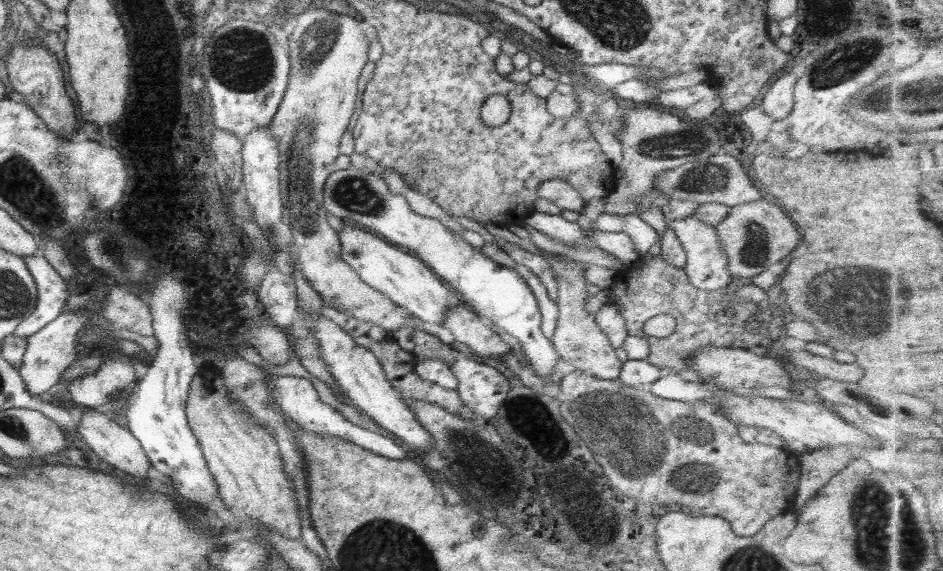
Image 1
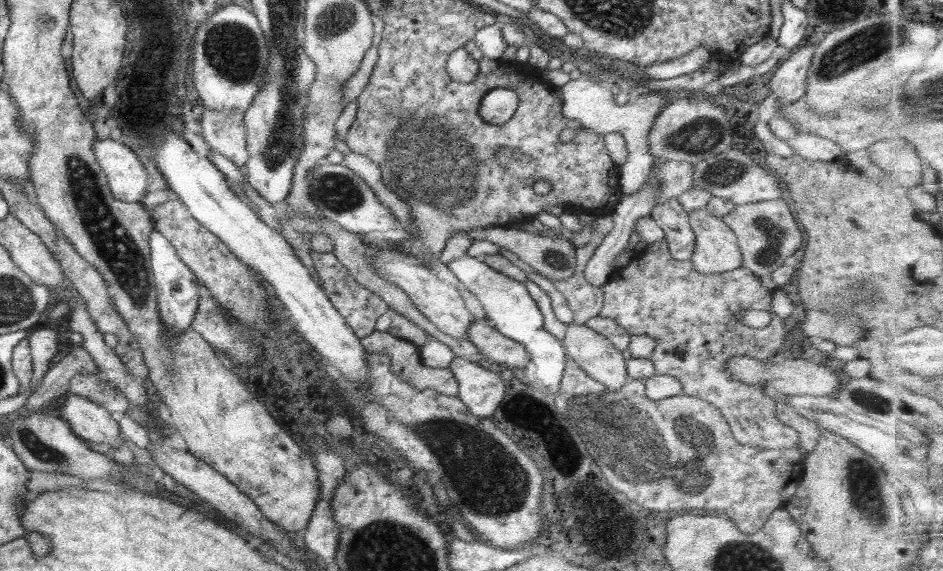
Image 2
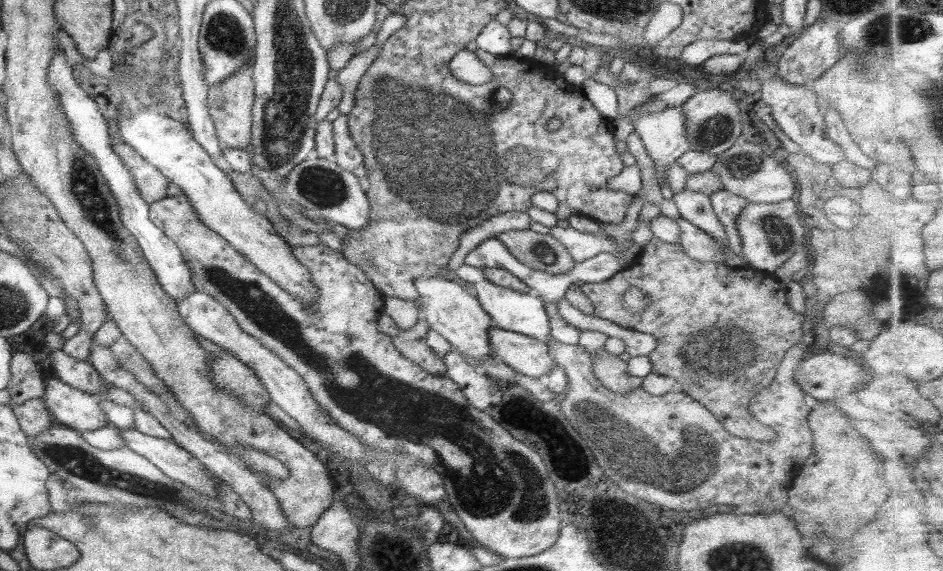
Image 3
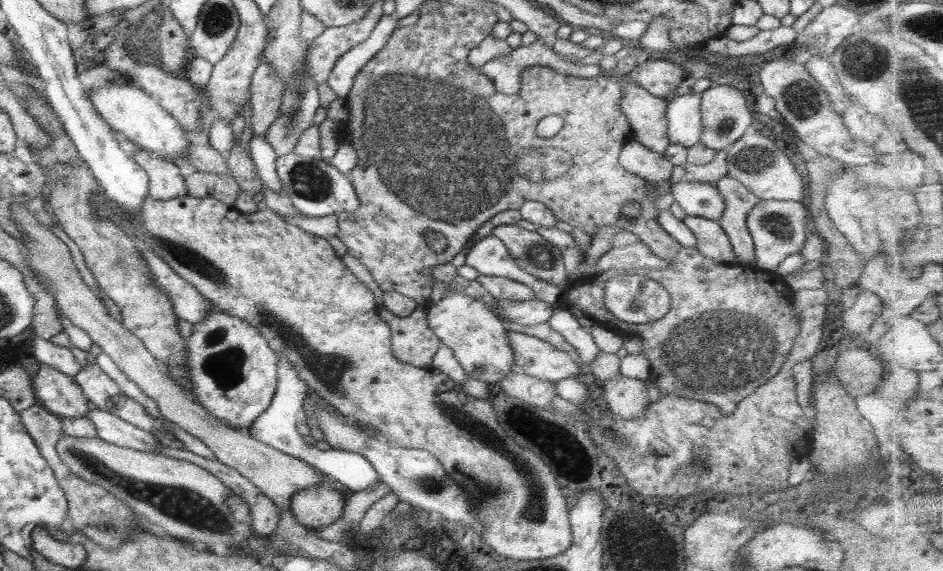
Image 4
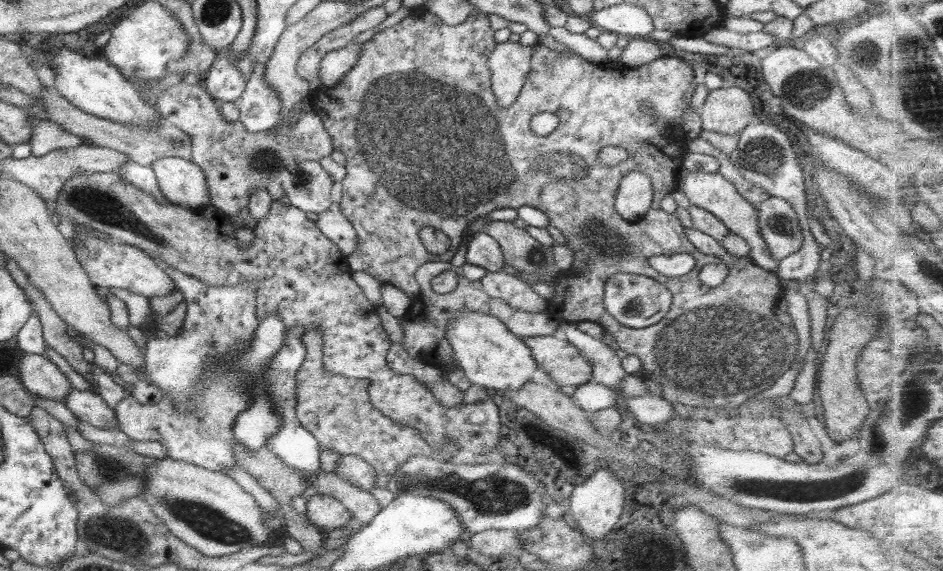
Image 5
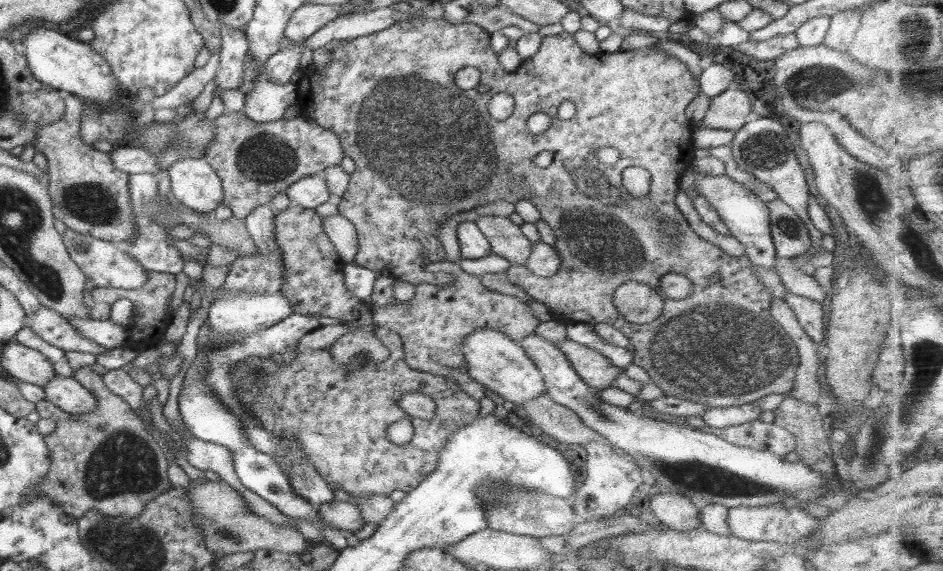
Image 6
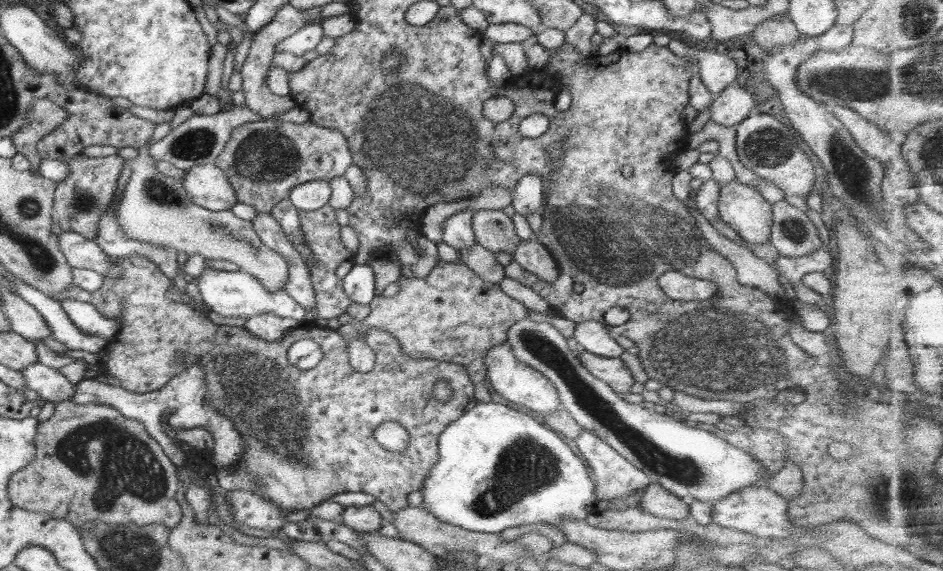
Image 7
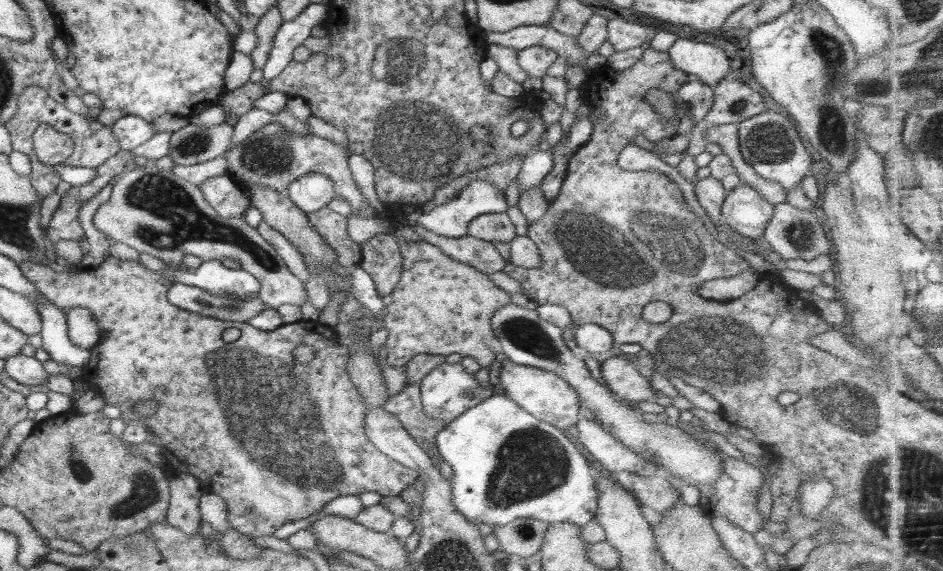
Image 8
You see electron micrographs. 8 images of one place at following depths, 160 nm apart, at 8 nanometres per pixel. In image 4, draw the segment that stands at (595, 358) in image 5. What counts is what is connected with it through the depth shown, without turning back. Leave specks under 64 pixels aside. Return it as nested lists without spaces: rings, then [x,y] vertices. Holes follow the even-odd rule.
[[[554,308],[548,324],[577,350],[578,360],[582,362],[583,368],[587,370],[591,367],[591,362],[601,350],[576,317],[569,310]]]

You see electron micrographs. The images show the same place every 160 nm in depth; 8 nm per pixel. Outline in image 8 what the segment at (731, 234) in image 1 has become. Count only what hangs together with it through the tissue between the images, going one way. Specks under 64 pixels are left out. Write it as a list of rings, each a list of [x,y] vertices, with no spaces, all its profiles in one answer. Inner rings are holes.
[[[784,202],[774,205],[772,218],[764,229],[762,238],[770,243],[772,250],[780,254],[783,260],[803,258],[812,260],[817,256],[832,256],[833,244],[831,243],[813,211],[804,211]]]

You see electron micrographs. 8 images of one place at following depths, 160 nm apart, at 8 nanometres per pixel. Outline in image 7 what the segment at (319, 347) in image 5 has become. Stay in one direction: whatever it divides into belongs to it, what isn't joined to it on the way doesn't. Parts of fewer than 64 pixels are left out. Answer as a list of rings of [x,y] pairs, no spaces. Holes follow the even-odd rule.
[[[138,255],[114,258],[113,261],[117,264],[117,268],[121,270],[121,274],[117,278],[111,278],[111,276],[104,276],[102,286],[94,291],[89,292],[81,287],[74,284],[70,285],[66,290],[60,291],[55,294],[57,301],[62,302],[66,299],[80,300],[80,302],[90,302],[92,306],[96,307],[96,310],[104,316],[104,318],[118,319],[121,322],[120,330],[116,336],[107,342],[107,346],[104,353],[108,355],[108,361],[106,363],[100,363],[98,367],[99,372],[108,372],[120,381],[121,387],[129,390],[133,393],[144,394],[159,388],[162,388],[167,382],[175,377],[180,371],[187,369],[191,364],[186,365],[174,365],[173,360],[176,354],[184,354],[187,356],[198,356],[198,364],[205,374],[205,381],[207,391],[205,394],[205,401],[207,405],[210,405],[213,409],[220,411],[229,421],[232,421],[234,428],[240,432],[243,436],[243,445],[245,446],[245,453],[243,460],[238,462],[234,469],[242,469],[248,471],[255,478],[255,486],[253,486],[253,492],[257,495],[266,498],[267,501],[273,502],[277,507],[281,508],[281,513],[298,512],[304,509],[311,509],[313,506],[319,505],[322,501],[329,500],[334,494],[346,493],[346,492],[365,492],[366,494],[373,494],[375,500],[380,500],[386,505],[391,511],[397,511],[401,508],[409,506],[407,498],[410,492],[420,491],[425,474],[431,469],[432,465],[438,460],[438,441],[439,436],[444,432],[446,426],[451,422],[454,422],[461,414],[464,414],[468,408],[476,406],[478,398],[475,396],[475,386],[472,384],[471,378],[467,373],[464,366],[457,365],[449,362],[440,360],[434,360],[433,358],[412,358],[408,356],[402,349],[400,344],[396,342],[396,338],[392,338],[392,334],[388,334],[387,330],[382,329],[368,329],[368,332],[364,334],[364,342],[367,344],[368,349],[374,352],[374,363],[373,369],[370,372],[363,373],[358,372],[352,368],[349,363],[348,354],[348,341],[344,338],[340,338],[338,331],[329,329],[328,327],[315,328],[311,327],[308,329],[306,324],[300,325],[294,330],[290,330],[288,335],[280,342],[264,342],[264,340],[258,339],[258,337],[248,333],[248,330],[241,326],[226,326],[225,324],[214,324],[209,318],[207,313],[195,311],[190,305],[181,302],[172,302],[168,298],[167,292],[173,285],[174,281],[167,276],[162,274],[162,271],[147,258],[142,258]],[[302,339],[314,340],[319,343],[322,351],[322,360],[311,369],[300,370],[293,364],[290,364],[287,359],[287,352],[290,346],[294,342]],[[445,380],[451,386],[452,394],[451,397],[445,402],[440,402],[433,395],[433,386],[439,381]],[[383,421],[398,421],[404,428],[409,432],[410,443],[404,452],[394,452],[393,450],[386,450],[380,443],[374,438],[375,428]]]

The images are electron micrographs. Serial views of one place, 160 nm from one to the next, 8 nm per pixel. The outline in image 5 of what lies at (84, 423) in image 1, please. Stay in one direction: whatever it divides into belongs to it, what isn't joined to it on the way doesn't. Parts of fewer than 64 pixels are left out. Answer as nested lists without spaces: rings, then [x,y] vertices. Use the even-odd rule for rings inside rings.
[[[24,353],[17,369],[21,383],[32,395],[63,402],[73,389],[66,375],[45,356]]]

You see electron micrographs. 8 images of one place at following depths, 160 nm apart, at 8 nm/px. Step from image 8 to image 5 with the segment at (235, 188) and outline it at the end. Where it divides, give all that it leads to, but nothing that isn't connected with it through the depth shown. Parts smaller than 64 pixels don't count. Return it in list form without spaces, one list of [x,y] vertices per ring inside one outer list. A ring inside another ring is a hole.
[[[178,157],[158,158],[151,164],[159,189],[174,205],[200,210],[211,205],[204,171],[191,160]]]

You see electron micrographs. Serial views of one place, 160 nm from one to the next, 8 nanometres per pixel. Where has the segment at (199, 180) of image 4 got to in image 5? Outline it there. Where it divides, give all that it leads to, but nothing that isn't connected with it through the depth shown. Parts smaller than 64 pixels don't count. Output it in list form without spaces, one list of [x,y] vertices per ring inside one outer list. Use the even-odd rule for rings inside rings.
[[[181,81],[170,86],[164,92],[153,89],[152,101],[160,117],[190,135],[193,146],[191,162],[196,163],[196,166],[204,171],[211,206],[222,211],[230,218],[236,217],[242,209],[248,208],[251,192],[254,189],[260,187],[265,189],[267,182],[279,178],[279,172],[284,168],[286,159],[300,157],[304,161],[319,161],[321,158],[331,156],[331,152],[334,151],[332,138],[324,129],[322,118],[314,112],[302,114],[293,127],[285,128],[284,124],[281,124],[272,130],[250,133],[239,122],[225,120],[219,111],[219,103],[208,95],[202,85],[192,86],[192,84],[184,84],[184,81]]]

